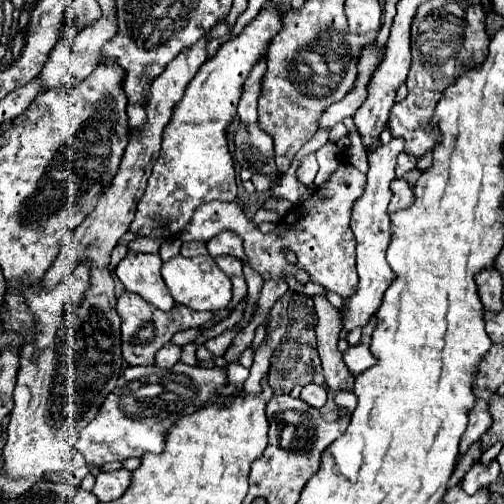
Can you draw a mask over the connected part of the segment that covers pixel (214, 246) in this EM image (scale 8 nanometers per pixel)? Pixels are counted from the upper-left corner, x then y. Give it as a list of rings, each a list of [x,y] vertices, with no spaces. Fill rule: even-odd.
[[[222,231],[220,235],[212,237],[212,241],[208,241],[206,247],[208,247],[208,253],[210,253],[212,257],[232,255],[232,257],[242,259],[244,263],[248,261],[248,257],[246,257],[246,253],[244,253],[244,247],[242,247],[242,239],[240,239],[234,231]]]

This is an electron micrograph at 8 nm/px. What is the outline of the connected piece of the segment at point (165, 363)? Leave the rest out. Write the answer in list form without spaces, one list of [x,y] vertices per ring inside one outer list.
[[[168,343],[164,345],[164,349],[160,349],[160,353],[156,353],[156,363],[158,367],[172,367],[174,363],[178,363],[182,357],[182,347],[176,343]]]

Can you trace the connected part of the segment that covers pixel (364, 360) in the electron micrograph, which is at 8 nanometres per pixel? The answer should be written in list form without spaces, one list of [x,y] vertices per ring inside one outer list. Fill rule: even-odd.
[[[372,317],[372,321],[362,329],[362,341],[360,341],[360,345],[358,347],[350,347],[344,353],[344,363],[348,365],[348,369],[354,375],[358,375],[364,369],[368,369],[370,365],[374,365],[374,355],[370,353],[370,335],[374,331],[374,325],[376,325],[376,317]]]

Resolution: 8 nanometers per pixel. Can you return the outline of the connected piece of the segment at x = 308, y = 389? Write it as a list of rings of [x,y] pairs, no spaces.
[[[310,383],[310,385],[306,385],[306,387],[302,389],[300,399],[302,399],[302,401],[306,401],[308,405],[312,405],[312,407],[320,409],[320,407],[326,403],[326,399],[328,399],[328,391],[326,391],[324,387],[320,387],[320,385]]]

